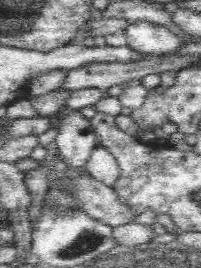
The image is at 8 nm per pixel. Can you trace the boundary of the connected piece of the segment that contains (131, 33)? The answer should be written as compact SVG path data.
M128 22L123 29L126 45L134 51L150 55L164 55L180 47L182 40L166 26L154 25L148 22Z

